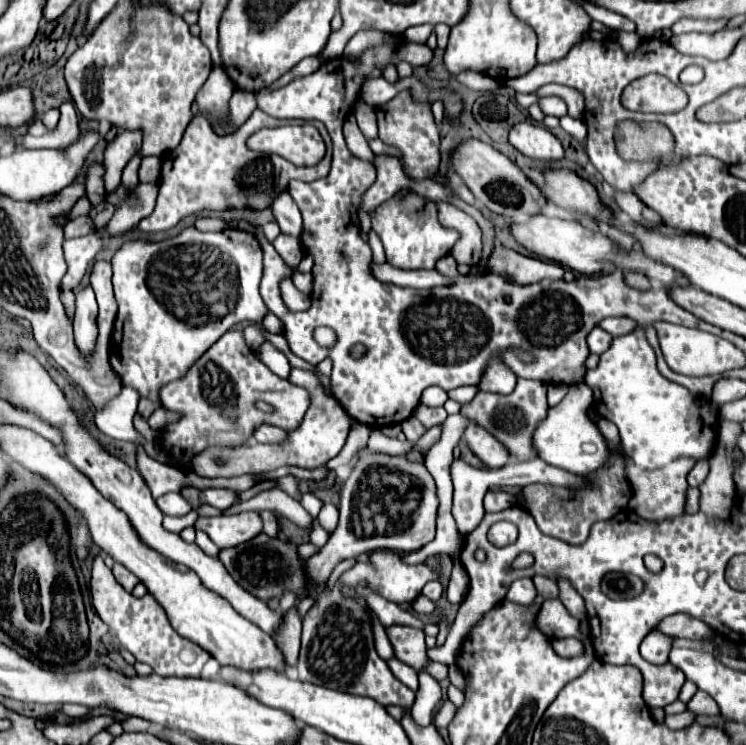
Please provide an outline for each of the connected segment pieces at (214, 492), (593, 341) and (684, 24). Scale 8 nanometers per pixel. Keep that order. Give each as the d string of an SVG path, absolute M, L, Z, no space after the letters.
M226 488L200 490L200 500L218 508L218 510L224 510L224 508L228 508L228 490Z
M592 328L592 332L588 334L588 338L586 338L586 342L588 342L588 348L590 348L590 352L592 354L602 354L604 350L608 350L610 348L610 334L608 332L604 332L602 328Z
M682 20L672 26L674 34L686 34L686 32L718 32L724 28L726 22L698 22L698 20Z

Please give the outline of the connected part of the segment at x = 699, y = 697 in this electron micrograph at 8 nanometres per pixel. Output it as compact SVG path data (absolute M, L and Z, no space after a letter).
M698 690L698 692L694 694L694 698L688 702L688 710L696 712L696 714L714 716L714 714L718 714L718 704L712 700L710 694L704 694L702 690Z

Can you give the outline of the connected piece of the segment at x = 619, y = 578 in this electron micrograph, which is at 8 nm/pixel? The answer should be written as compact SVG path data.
M606 574L600 582L600 588L610 598L632 598L634 594L642 592L642 580L634 578L632 574Z

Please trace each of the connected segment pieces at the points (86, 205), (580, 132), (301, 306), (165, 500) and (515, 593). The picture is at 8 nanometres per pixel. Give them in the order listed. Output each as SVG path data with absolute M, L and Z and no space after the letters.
M82 196L82 198L78 198L78 202L72 206L72 210L70 210L68 214L62 214L62 218L64 218L64 220L74 220L74 218L78 218L78 216L88 216L90 210L92 210L90 200L88 200L86 196Z
M562 116L560 118L560 126L578 142L584 144L586 142L586 124L582 120L576 120L572 116Z
M292 280L282 282L282 298L284 298L286 306L290 306L290 310L308 310L310 308L310 296L300 292L292 284Z
M168 492L156 500L158 508L168 516L184 516L190 512L192 504L180 492Z
M520 578L520 580L510 584L506 600L514 602L514 604L526 604L526 602L534 600L534 594L536 594L536 588L534 588L532 580L530 578Z

